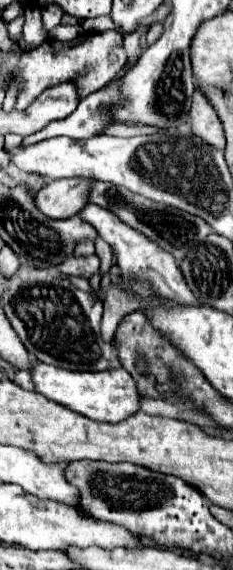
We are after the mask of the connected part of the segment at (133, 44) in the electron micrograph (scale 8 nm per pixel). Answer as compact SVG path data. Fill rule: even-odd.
M141 25L141 27L137 27L137 31L133 31L133 35L125 37L125 41L123 41L125 51L127 51L127 71L131 71L131 69L137 65L137 61L141 59L141 57L139 57L139 55L143 53L141 35L143 35L147 29L149 29L147 25Z

